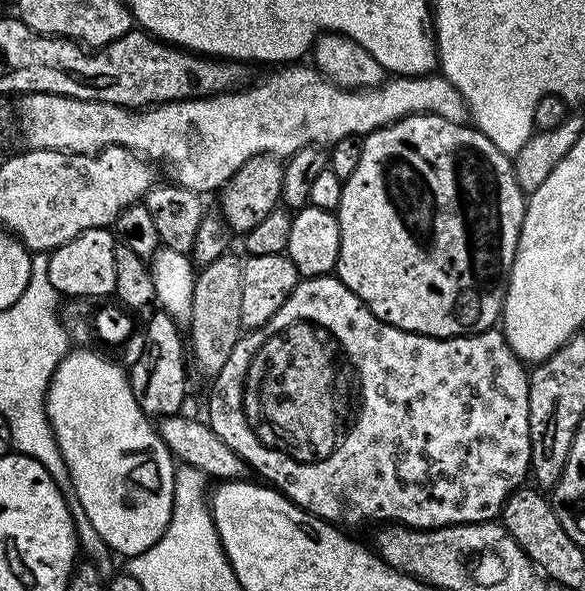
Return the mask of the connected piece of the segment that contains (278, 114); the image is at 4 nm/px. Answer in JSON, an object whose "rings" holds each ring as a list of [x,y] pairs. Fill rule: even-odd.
{"rings":[[[290,63],[279,69],[282,70],[259,85],[250,83],[240,89],[216,93],[213,97],[189,97],[183,101],[169,101],[141,109],[51,93],[28,93],[17,98],[16,125],[19,130],[22,128],[26,132],[25,144],[31,149],[98,153],[110,145],[122,145],[151,163],[167,165],[174,176],[171,178],[177,184],[200,195],[207,195],[213,189],[221,190],[237,169],[253,156],[273,154],[276,158],[285,159],[300,151],[300,147],[313,144],[329,146],[348,135],[363,138],[367,133],[375,133],[385,125],[411,115],[436,115],[457,125],[463,124],[468,117],[466,100],[460,91],[456,91],[454,84],[438,71],[415,77],[394,75],[383,81],[377,89],[341,89],[329,77],[323,77],[317,69],[306,63]]]}

